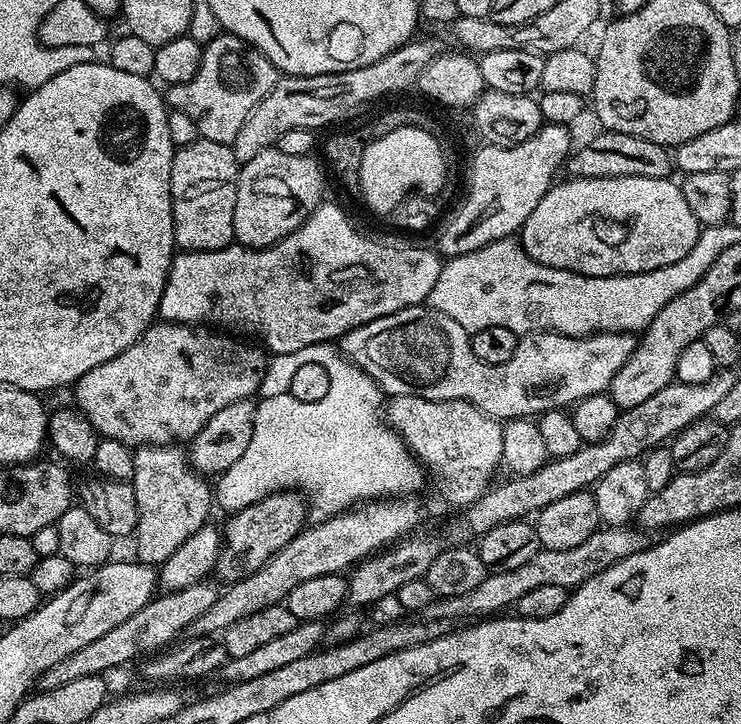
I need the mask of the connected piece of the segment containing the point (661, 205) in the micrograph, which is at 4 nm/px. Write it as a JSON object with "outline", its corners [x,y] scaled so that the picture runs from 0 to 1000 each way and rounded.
{"outline":[[[861,243],[762,247],[746,253],[731,279],[721,285],[721,296],[715,296],[702,314],[699,336],[721,362],[787,381],[849,381],[904,367],[937,345],[947,311],[937,290],[931,290],[926,273],[920,273],[920,262],[911,247]]]}

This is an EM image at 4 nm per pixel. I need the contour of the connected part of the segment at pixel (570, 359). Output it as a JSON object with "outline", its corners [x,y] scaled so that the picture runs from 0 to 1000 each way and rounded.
{"outline":[[[570,419],[553,423],[548,428],[532,428],[532,434],[505,439],[505,445],[494,445],[489,450],[472,456],[466,464],[459,465],[456,479],[464,485],[463,496],[466,499],[479,503],[482,508],[491,512],[513,535],[514,543],[522,544],[525,548],[563,547],[576,552],[628,552],[644,562],[646,568],[655,569],[656,573],[676,583],[684,583],[703,577],[723,577],[746,566],[761,566],[776,559],[779,552],[792,547],[800,547],[808,541],[819,543],[829,517],[834,517],[834,511],[839,511],[839,506],[845,506],[850,489],[858,481],[858,471],[860,465],[850,459],[802,459],[796,464],[765,464],[757,459],[710,459],[702,464],[699,478],[686,499],[676,503],[663,503],[661,500],[650,500],[650,494],[640,490],[636,468],[629,463],[626,453],[618,450],[618,445],[613,445],[613,439],[602,439],[602,434],[586,428],[576,419]]]}

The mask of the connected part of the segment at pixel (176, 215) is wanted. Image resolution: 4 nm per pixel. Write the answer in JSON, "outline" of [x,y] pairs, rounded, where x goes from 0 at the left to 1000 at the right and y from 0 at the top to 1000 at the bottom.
{"outline":[[[267,191],[238,204],[229,229],[229,268],[239,344],[282,348],[314,336],[316,279],[325,231],[316,218],[310,199]]]}

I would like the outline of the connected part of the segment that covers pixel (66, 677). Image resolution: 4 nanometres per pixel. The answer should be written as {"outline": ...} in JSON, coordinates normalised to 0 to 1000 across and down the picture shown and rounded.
{"outline":[[[271,804],[251,809],[248,815],[206,823],[204,831],[192,837],[192,843],[175,848],[175,854],[170,854],[170,859],[159,859],[159,865],[154,865],[154,870],[138,876],[138,881],[127,881],[127,887],[111,892],[111,898],[100,898],[100,903],[89,903],[89,909],[73,914],[73,920],[67,920],[67,925],[62,925],[50,936],[47,954],[78,953],[78,948],[89,948],[89,942],[100,942],[105,936],[146,931],[150,923],[197,901],[205,901],[200,903],[212,902],[236,885],[244,877],[243,872],[258,869],[262,858],[273,848],[278,848],[278,843],[283,843],[283,837],[289,837],[293,822],[294,812],[290,812],[286,804]]]}

